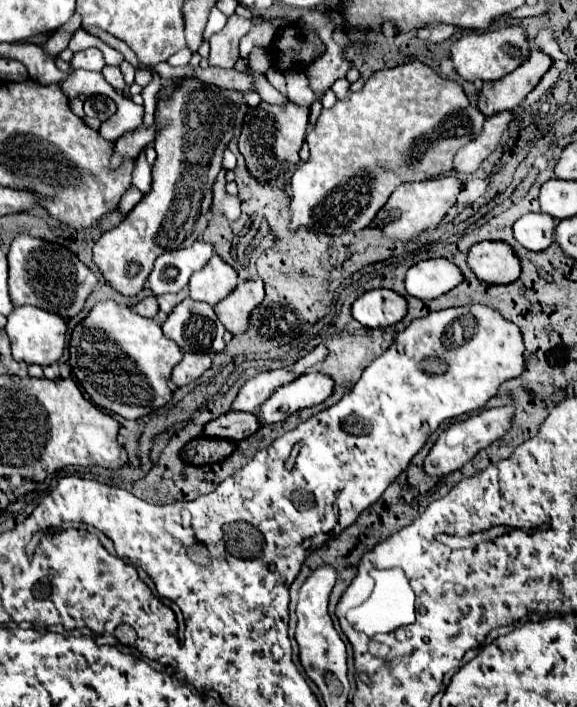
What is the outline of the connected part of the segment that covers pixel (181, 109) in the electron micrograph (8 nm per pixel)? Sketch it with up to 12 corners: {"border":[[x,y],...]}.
{"border":[[196,76],[156,104],[152,190],[92,258],[136,296],[208,224],[248,104]]}

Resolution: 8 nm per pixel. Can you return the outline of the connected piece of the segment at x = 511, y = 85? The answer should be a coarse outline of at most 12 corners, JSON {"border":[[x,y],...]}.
{"border":[[532,50],[512,74],[486,82],[478,110],[494,116],[522,104],[552,60]]}

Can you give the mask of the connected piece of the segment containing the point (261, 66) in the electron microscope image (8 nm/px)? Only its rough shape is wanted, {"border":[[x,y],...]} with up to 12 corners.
{"border":[[259,46],[249,55],[249,66],[262,74],[272,66],[272,58]]}

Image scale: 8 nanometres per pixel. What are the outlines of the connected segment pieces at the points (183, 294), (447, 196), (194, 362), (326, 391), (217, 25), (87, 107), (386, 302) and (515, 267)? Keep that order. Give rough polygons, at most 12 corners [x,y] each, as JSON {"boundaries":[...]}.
{"boundaries":[[[188,288],[158,298],[160,310],[170,314],[188,298]],[[462,182],[404,184],[374,226],[408,242],[444,218]],[[184,354],[172,382],[180,388],[210,368],[210,356]],[[306,372],[258,410],[262,424],[324,402],[334,380]],[[214,8],[204,28],[204,40],[220,32],[226,16]],[[106,96],[84,102],[86,116],[108,120],[116,114],[116,102]],[[394,290],[362,294],[352,316],[368,328],[398,324],[408,300]],[[506,242],[472,246],[468,264],[488,284],[510,284],[522,272]]]}

